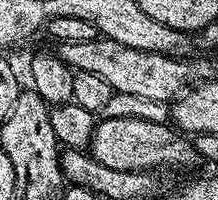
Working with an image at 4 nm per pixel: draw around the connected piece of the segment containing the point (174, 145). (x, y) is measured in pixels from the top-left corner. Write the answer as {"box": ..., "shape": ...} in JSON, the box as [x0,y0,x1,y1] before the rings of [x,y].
{"box":[87,118,198,171],"shape":[[[104,118],[93,128],[93,137],[87,146],[88,152],[103,167],[115,167],[115,171],[158,171],[157,169],[189,169],[198,164],[197,149],[185,133],[169,123],[147,122],[144,118]]]}

